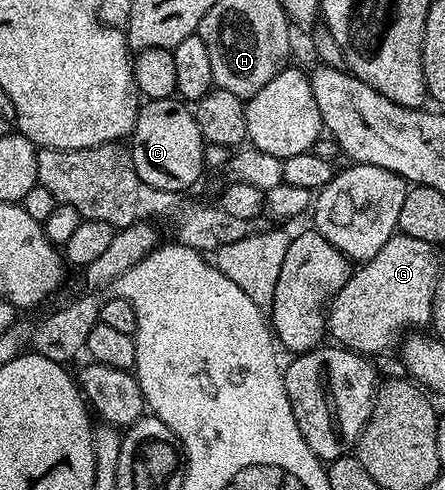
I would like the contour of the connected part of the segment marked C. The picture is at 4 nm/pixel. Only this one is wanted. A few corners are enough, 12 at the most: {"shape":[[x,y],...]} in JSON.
{"shape":[[180,98],[148,100],[131,142],[139,177],[185,193],[205,138]]}

